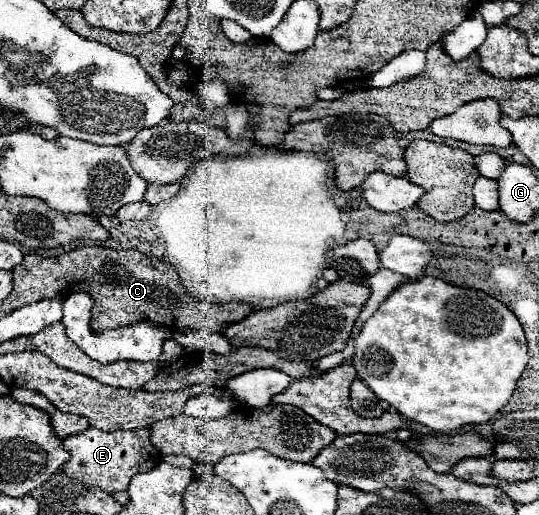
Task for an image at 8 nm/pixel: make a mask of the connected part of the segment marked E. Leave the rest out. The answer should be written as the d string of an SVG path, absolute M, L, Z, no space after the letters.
M88 427L78 435L66 437L64 447L70 451L68 463L62 467L64 475L76 485L98 487L106 493L126 491L134 475L150 471L160 463L160 453L150 441L148 427L134 431L112 431L112 433Z

